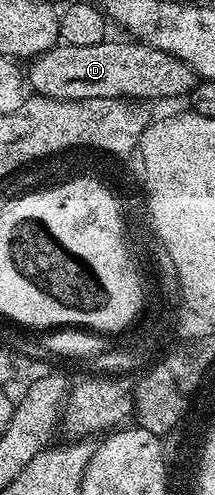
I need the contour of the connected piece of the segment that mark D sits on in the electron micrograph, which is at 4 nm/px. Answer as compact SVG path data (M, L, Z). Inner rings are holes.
M107 38L102 44L95 46L71 46L64 42L43 54L34 56L27 68L27 84L39 96L52 100L90 100L91 98L126 99L130 102L149 100L173 100L176 96L188 97L193 87L199 82L197 73L179 58L167 54L163 50L155 50L149 44L134 42L132 39L113 40Z

